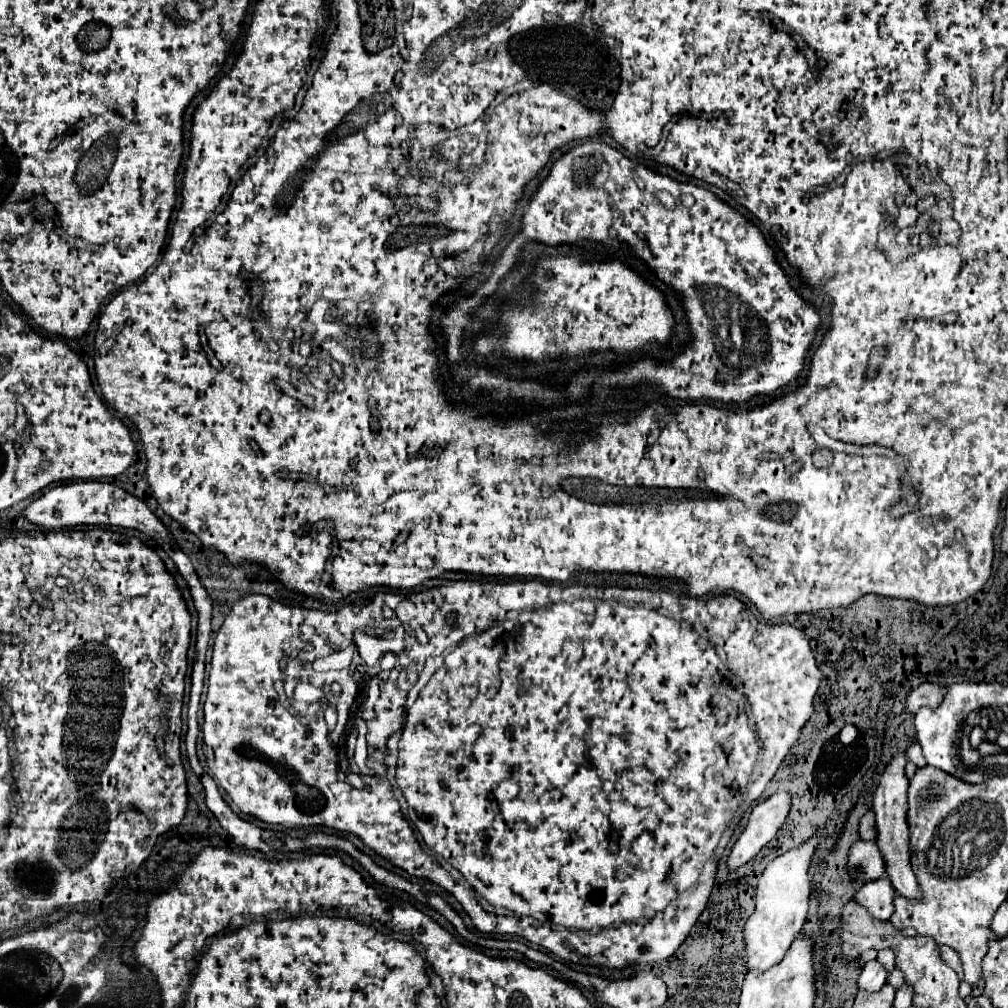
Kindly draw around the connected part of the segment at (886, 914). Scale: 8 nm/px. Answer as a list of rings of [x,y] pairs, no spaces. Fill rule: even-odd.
[[[880,877],[876,881],[866,883],[854,897],[854,903],[866,907],[874,919],[888,921],[894,913],[894,885],[888,877]]]

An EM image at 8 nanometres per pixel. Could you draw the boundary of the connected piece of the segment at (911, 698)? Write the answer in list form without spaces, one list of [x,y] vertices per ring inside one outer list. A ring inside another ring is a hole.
[[[922,683],[920,687],[916,687],[908,697],[906,697],[906,711],[908,713],[916,713],[918,709],[922,707],[930,707],[930,709],[936,709],[942,699],[946,695],[946,689],[940,687],[940,685],[934,685],[934,683]]]

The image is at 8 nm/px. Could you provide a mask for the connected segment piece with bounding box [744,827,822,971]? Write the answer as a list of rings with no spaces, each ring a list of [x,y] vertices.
[[[822,827],[816,829],[816,835],[806,839],[800,847],[786,851],[784,855],[770,861],[758,881],[756,889],[756,911],[748,919],[744,927],[744,939],[746,939],[746,951],[748,951],[748,967],[766,971],[778,961],[782,961],[784,953],[788,951],[794,937],[802,931],[802,925],[806,921],[808,913],[808,901],[810,901],[810,877],[808,869],[814,857],[814,849],[820,841]]]

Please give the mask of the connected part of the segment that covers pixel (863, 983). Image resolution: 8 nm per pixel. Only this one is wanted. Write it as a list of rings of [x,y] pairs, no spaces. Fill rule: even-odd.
[[[868,961],[858,979],[858,987],[868,993],[880,991],[880,987],[886,983],[886,977],[888,977],[888,971],[878,961]]]

